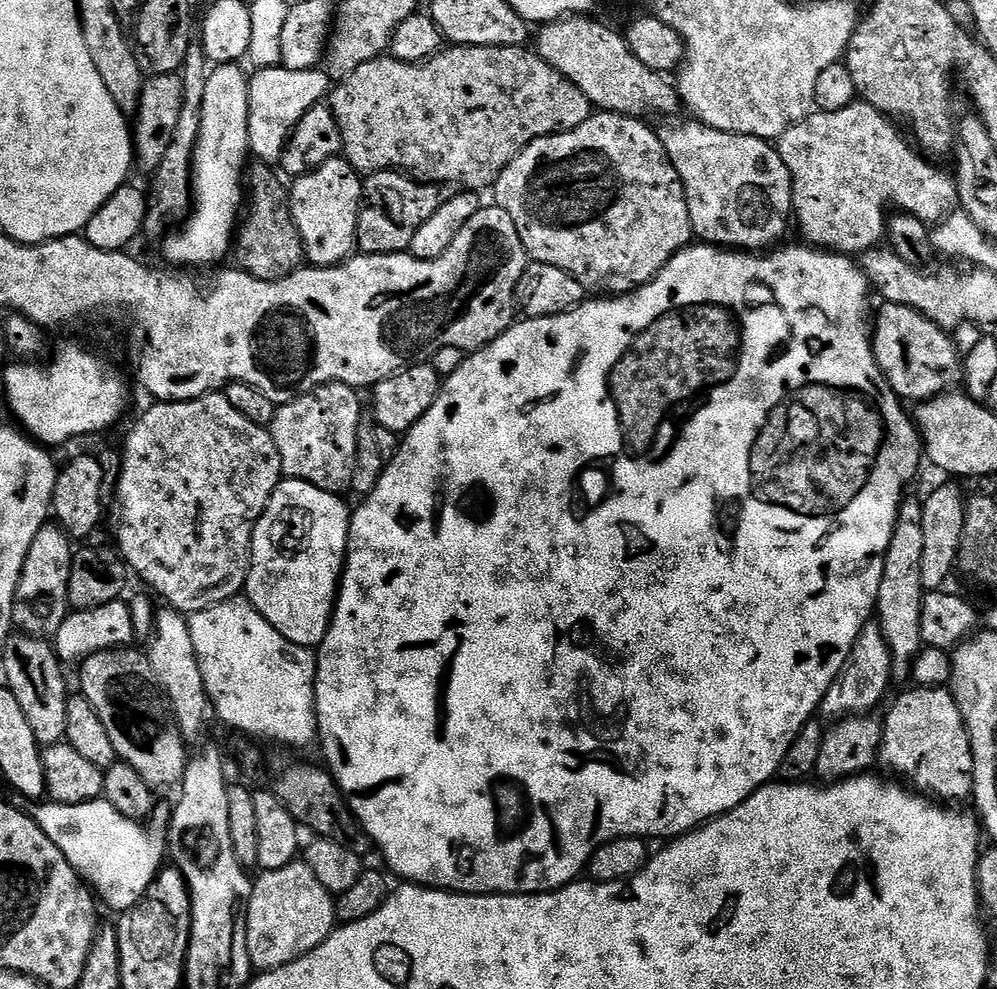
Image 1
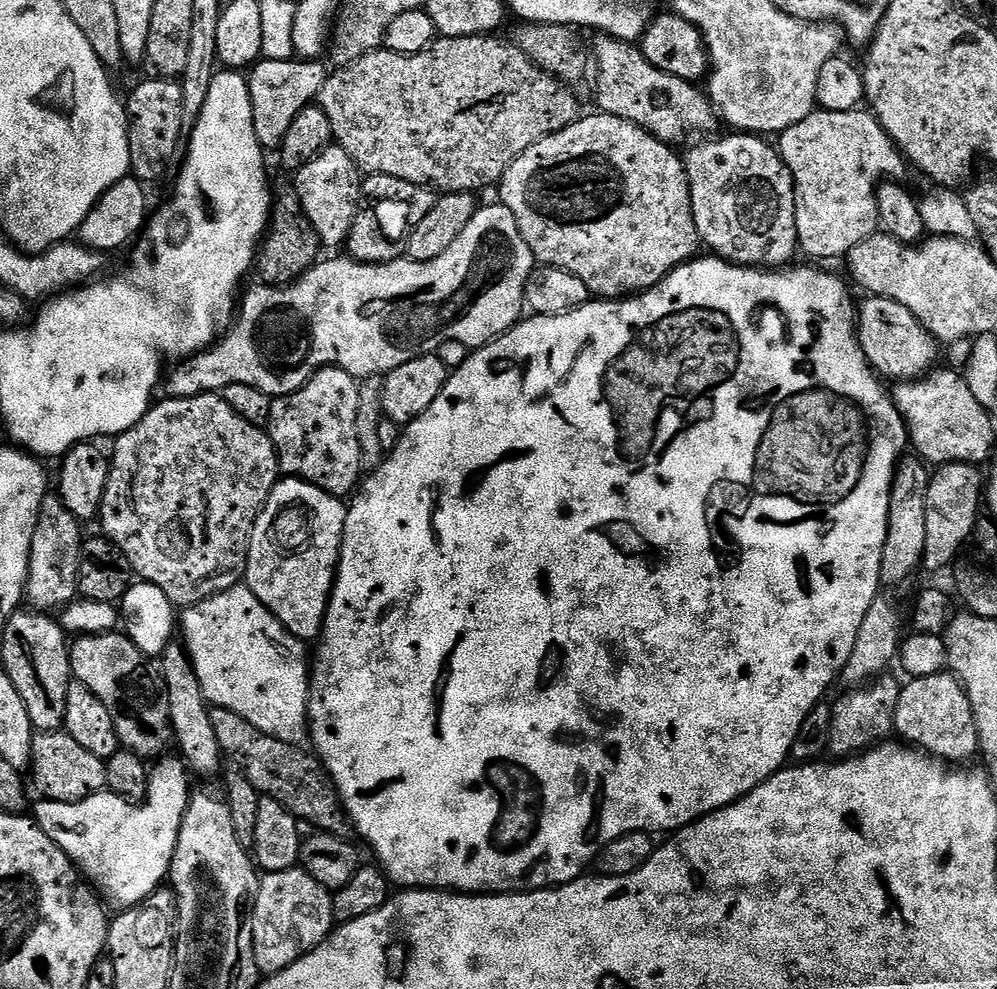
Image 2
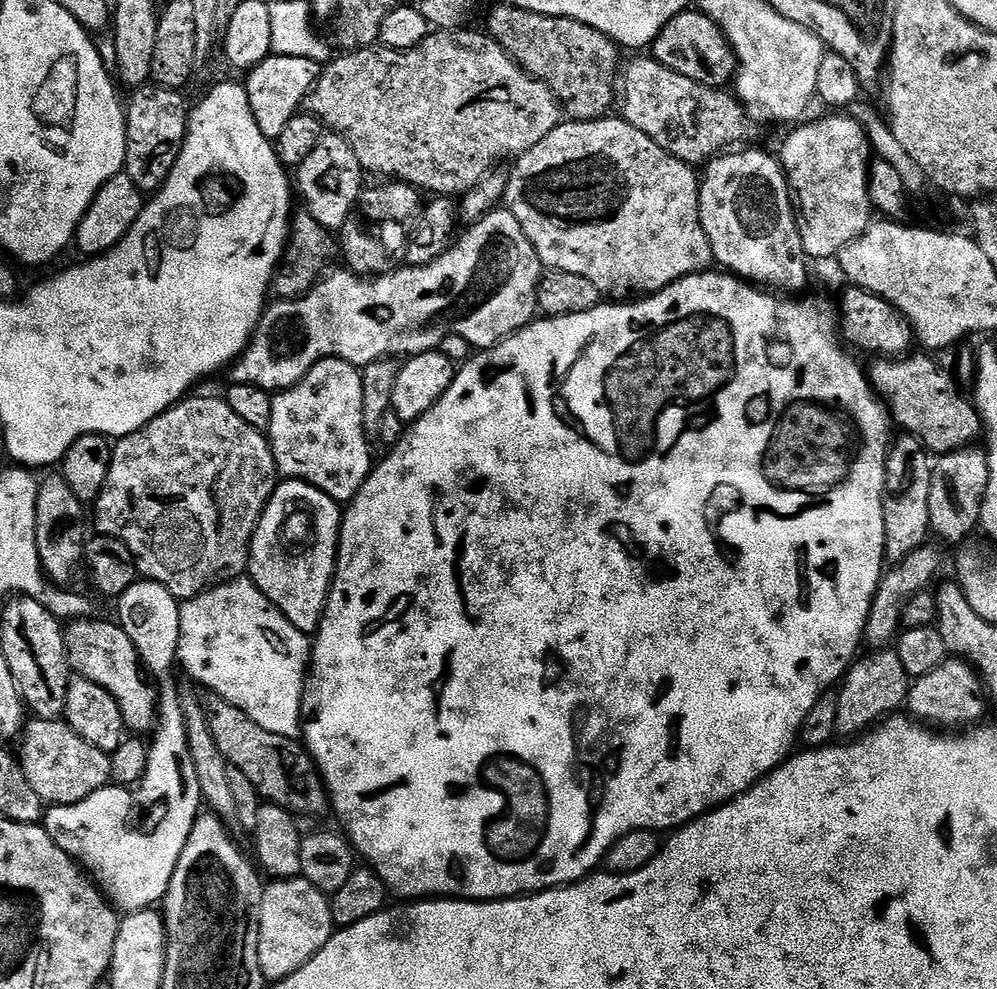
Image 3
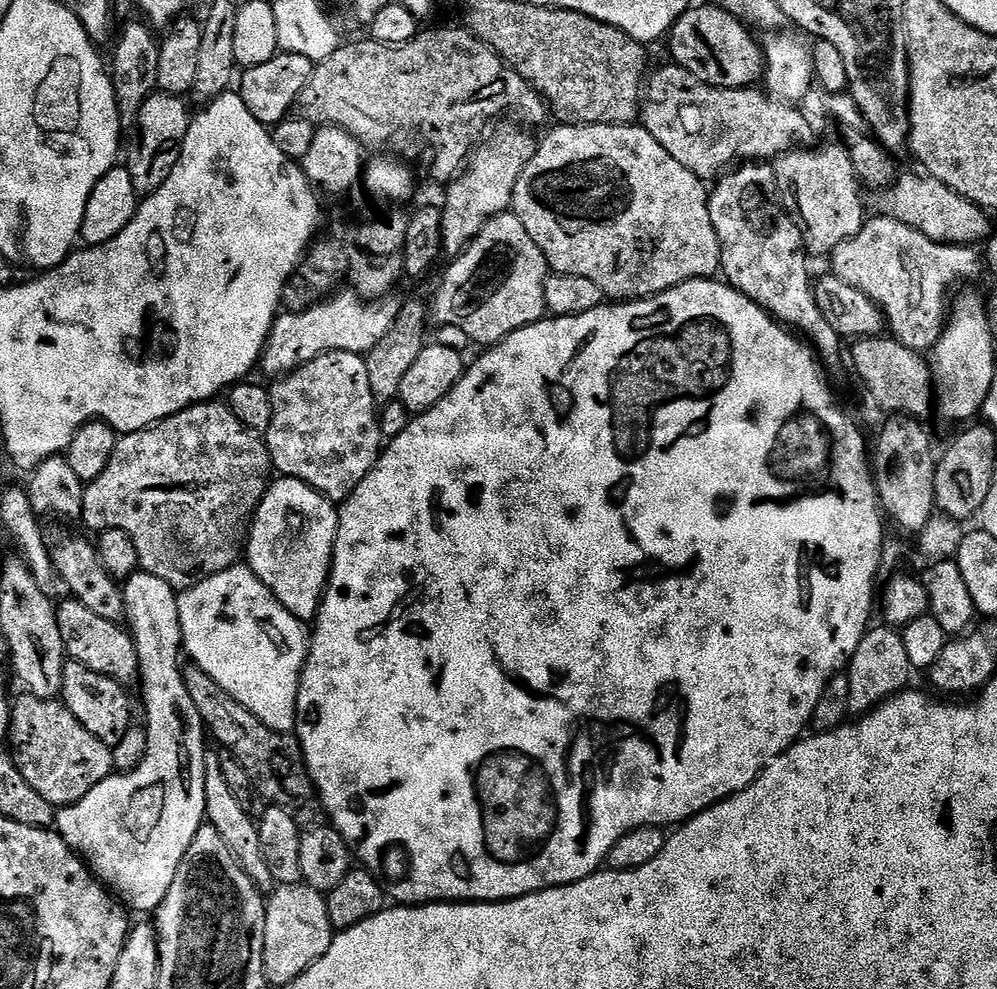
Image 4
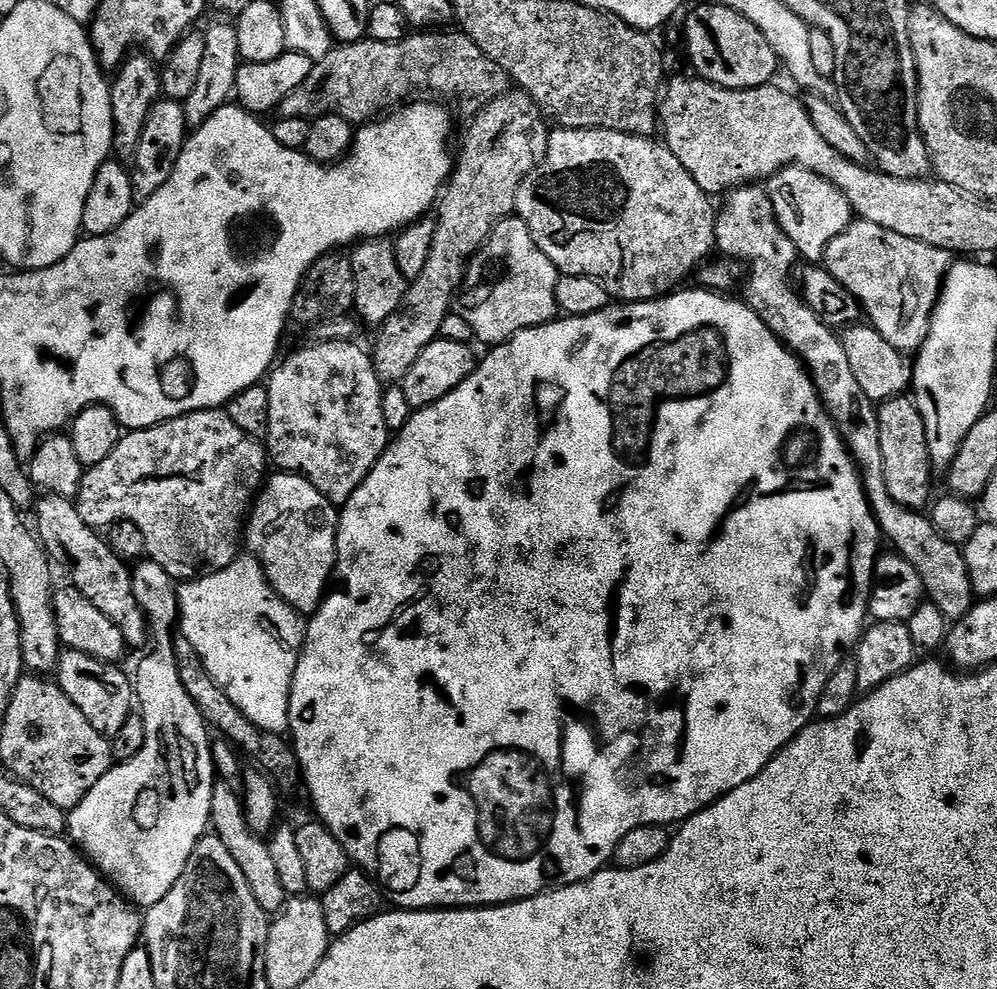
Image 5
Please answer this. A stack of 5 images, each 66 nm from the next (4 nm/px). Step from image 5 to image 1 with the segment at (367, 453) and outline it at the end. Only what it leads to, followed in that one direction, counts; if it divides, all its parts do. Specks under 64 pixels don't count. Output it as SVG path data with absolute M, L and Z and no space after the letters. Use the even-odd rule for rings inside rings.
M323 384L277 407L270 431L285 477L337 494L351 489L362 415L356 396L359 396L357 389L345 384Z

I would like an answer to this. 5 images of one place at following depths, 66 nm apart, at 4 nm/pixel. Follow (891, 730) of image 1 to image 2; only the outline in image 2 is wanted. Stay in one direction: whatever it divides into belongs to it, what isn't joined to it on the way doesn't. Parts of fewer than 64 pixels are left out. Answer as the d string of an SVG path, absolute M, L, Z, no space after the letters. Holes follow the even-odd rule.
M945 670L930 677L911 678L907 683L898 694L895 735L905 745L927 752L940 762L968 760L972 755L977 755L980 735L974 722L970 698L960 685L960 679Z

